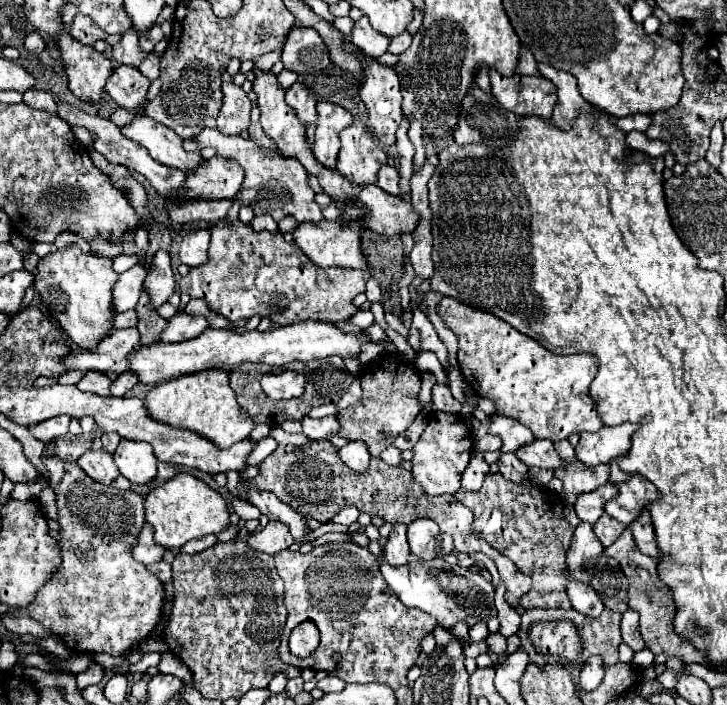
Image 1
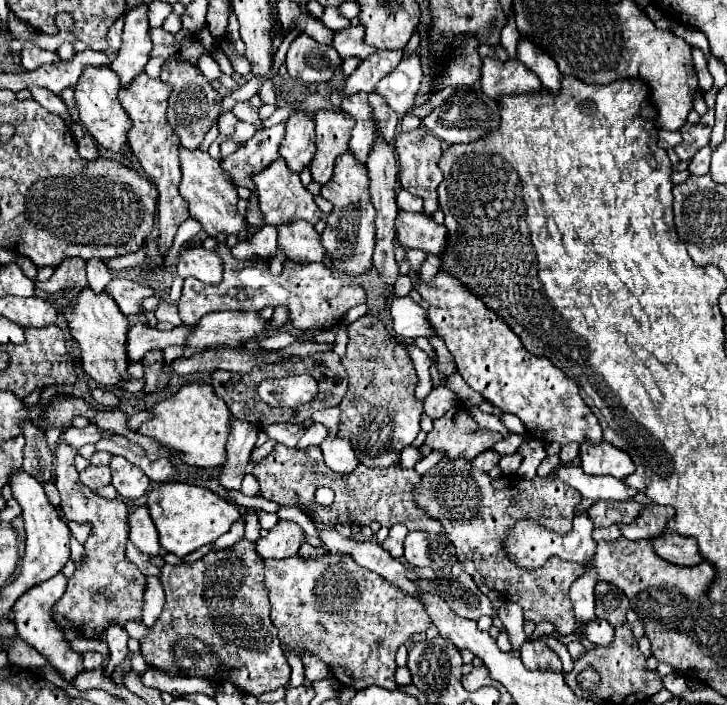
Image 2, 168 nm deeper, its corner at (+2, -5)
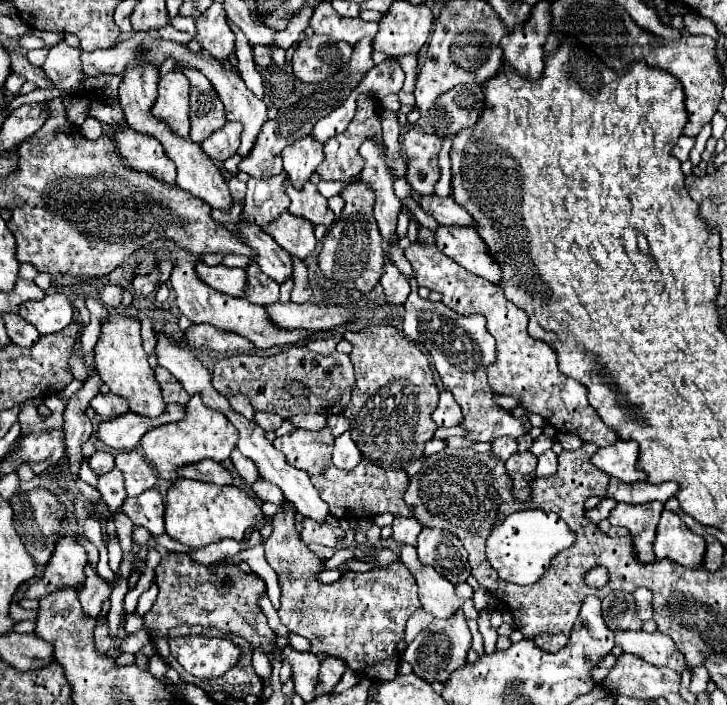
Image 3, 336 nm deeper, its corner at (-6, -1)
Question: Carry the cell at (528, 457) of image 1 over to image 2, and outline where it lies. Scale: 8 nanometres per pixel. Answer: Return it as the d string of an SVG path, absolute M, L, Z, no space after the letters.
M560 466L556 470L556 476L562 478L562 482L576 488L584 498L590 500L610 500L610 502L628 502L632 500L638 490L626 486L624 482L612 478L612 476L590 476L584 474L580 466L564 468Z

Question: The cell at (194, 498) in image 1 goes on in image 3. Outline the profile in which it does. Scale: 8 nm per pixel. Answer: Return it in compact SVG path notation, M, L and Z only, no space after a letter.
M178 478L166 494L166 534L188 548L202 548L224 538L242 540L244 532L264 518L258 502L236 486L216 486Z

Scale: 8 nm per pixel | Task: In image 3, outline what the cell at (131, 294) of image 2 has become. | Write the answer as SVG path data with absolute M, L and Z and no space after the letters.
M104 286L102 290L100 290L100 302L108 308L108 306L112 306L112 308L116 308L116 306L120 306L122 304L122 294L124 294L124 288L122 286Z

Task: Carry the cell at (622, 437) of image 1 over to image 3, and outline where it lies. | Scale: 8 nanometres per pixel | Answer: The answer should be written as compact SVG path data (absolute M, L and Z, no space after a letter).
M618 440L612 446L600 448L592 456L592 464L596 468L628 484L644 480L644 474L636 468L636 462L638 462L638 446L632 440L630 442Z

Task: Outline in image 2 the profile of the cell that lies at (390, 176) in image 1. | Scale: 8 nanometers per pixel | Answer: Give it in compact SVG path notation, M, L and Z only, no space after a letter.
M400 190L400 192L398 192L396 202L398 202L398 208L402 208L404 212L424 212L424 202L422 202L422 198L412 196L412 194L408 194L406 190Z

